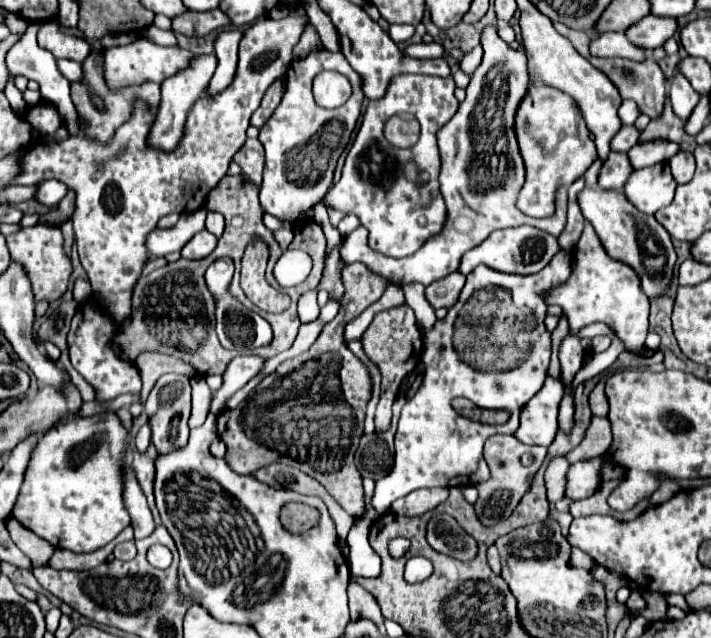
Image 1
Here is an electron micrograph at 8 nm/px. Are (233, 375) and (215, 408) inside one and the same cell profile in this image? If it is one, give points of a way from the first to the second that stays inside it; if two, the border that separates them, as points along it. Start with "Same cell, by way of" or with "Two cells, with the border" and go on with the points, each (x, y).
Same cell, by way of (224, 392)

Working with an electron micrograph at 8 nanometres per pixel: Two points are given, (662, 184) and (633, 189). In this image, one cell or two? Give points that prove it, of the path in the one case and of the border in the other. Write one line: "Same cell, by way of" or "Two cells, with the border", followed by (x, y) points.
Same cell, by way of (648, 190)

